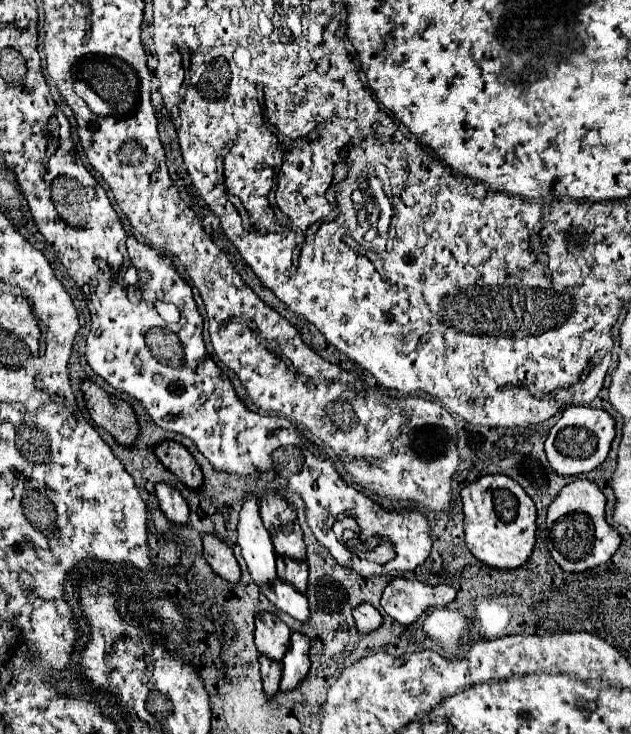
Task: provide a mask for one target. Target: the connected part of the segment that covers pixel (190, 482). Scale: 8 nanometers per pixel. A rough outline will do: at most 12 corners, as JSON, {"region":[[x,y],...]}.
{"region":[[176,442],[156,446],[160,462],[190,490],[202,488],[202,470]]}

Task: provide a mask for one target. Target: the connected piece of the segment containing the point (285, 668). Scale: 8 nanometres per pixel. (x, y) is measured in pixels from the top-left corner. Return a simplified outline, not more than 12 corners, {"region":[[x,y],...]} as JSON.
{"region":[[292,634],[280,692],[296,690],[310,670],[308,638]]}

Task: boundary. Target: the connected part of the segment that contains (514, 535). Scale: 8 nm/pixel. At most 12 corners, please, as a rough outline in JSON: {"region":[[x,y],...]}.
{"region":[[508,476],[462,488],[468,550],[490,568],[522,566],[536,506]]}

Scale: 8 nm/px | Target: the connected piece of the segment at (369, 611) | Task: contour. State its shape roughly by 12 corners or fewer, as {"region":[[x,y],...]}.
{"region":[[360,604],[354,612],[360,634],[374,632],[382,616],[372,604]]}

